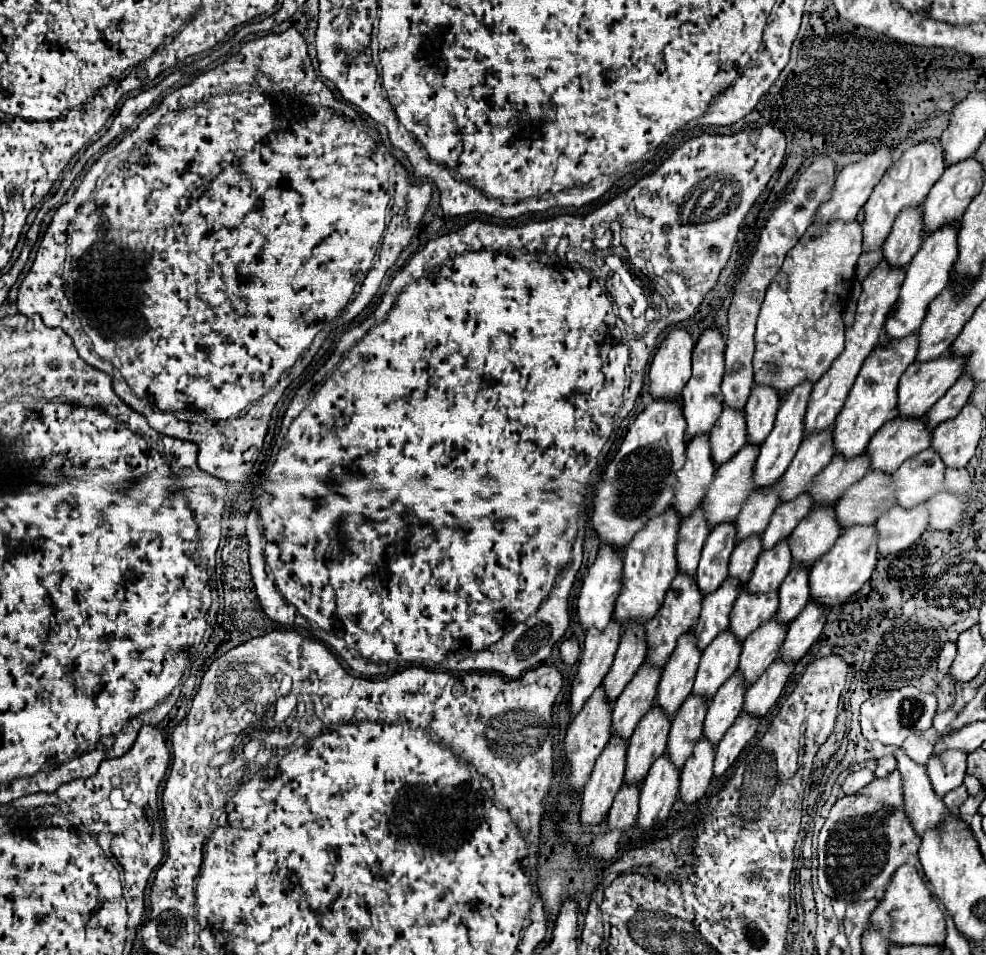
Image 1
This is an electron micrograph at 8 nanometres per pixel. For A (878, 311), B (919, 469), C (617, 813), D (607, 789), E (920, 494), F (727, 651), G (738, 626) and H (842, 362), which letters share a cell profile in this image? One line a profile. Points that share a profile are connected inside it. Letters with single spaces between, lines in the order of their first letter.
A H
B E
C
D
F
G

